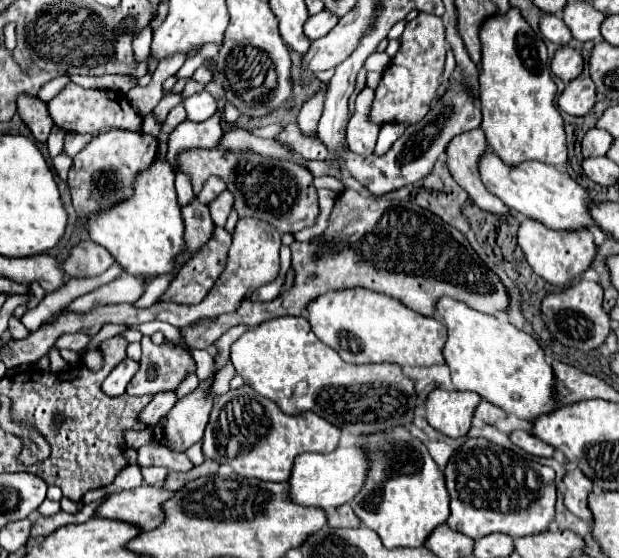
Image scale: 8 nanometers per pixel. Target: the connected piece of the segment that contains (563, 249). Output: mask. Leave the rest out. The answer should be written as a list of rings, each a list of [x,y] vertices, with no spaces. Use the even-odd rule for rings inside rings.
[[[523,218],[517,232],[517,240],[535,274],[545,278],[549,284],[561,288],[567,286],[571,276],[577,276],[585,268],[589,268],[595,256],[595,242],[591,230],[579,230],[577,234],[561,234],[559,230],[549,230],[547,226],[541,226],[541,222],[533,222],[533,218]]]

